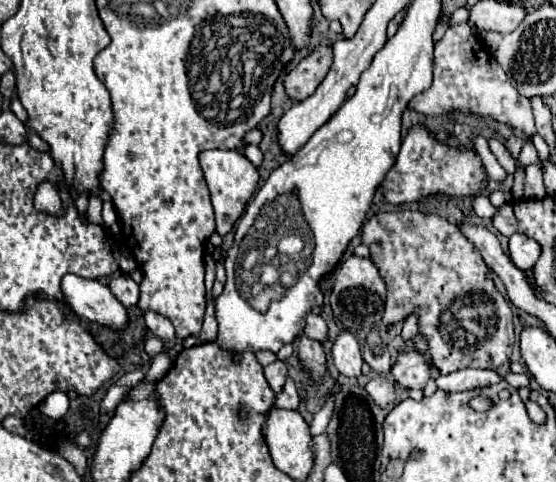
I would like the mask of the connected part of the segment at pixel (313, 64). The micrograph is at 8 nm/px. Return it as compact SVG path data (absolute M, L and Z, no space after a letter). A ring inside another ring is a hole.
M318 46L308 58L304 58L296 70L292 70L286 80L286 92L292 100L302 102L304 98L312 96L314 90L322 84L328 70L332 66L332 48L330 46Z

